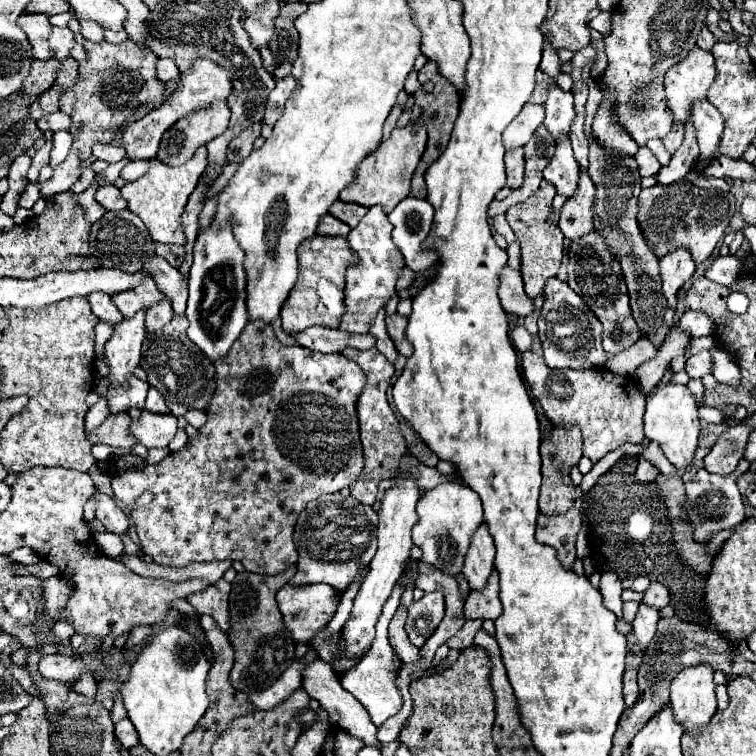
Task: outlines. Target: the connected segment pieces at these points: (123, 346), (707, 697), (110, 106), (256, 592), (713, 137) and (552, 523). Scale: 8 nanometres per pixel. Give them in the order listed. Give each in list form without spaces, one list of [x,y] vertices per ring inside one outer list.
[[[138,312],[134,318],[130,320],[122,320],[122,324],[118,324],[114,328],[112,338],[106,342],[106,362],[108,362],[108,374],[104,376],[104,380],[108,382],[108,392],[106,392],[106,402],[110,410],[128,410],[128,408],[144,408],[144,400],[146,400],[146,392],[150,388],[148,382],[142,382],[134,376],[134,370],[140,364],[140,348],[142,348],[142,340],[144,340],[144,316],[146,312]]]
[[[708,664],[684,668],[670,686],[672,716],[684,732],[698,736],[716,712],[716,684]]]
[[[132,40],[122,44],[110,42],[86,42],[84,44],[88,56],[80,64],[78,84],[62,94],[60,110],[72,118],[70,134],[74,136],[74,146],[68,158],[54,170],[54,176],[40,184],[42,198],[70,190],[80,178],[80,164],[92,156],[94,144],[110,144],[114,136],[132,122],[138,106],[142,104],[158,104],[164,96],[164,84],[156,78],[156,56],[152,50],[138,48]]]
[[[290,566],[276,576],[260,576],[252,572],[240,572],[232,582],[230,592],[230,622],[232,634],[230,640],[236,650],[236,662],[230,672],[230,682],[240,692],[258,692],[270,688],[282,672],[296,660],[294,656],[294,638],[282,622],[282,614],[276,604],[276,592],[296,574],[296,566]]]
[[[704,98],[694,104],[694,112],[690,116],[696,126],[696,136],[698,136],[698,146],[700,146],[700,156],[714,158],[718,156],[718,146],[722,140],[724,132],[724,118],[722,114]]]
[[[578,488],[578,502],[572,512],[566,512],[562,516],[546,518],[540,514],[538,528],[536,528],[536,540],[542,544],[548,544],[556,548],[560,562],[564,568],[572,568],[572,562],[576,558],[576,534],[580,530],[580,502],[582,502],[582,490]]]

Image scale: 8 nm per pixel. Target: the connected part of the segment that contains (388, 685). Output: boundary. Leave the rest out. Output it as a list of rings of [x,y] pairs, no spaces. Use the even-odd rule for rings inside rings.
[[[398,580],[394,584],[394,592],[390,594],[390,598],[386,600],[384,608],[382,608],[382,614],[378,618],[378,624],[376,624],[376,636],[374,636],[374,642],[370,646],[370,650],[366,652],[366,656],[358,662],[358,668],[346,672],[342,676],[342,686],[346,692],[350,692],[364,708],[366,712],[370,714],[372,722],[376,726],[380,726],[382,722],[386,722],[390,716],[394,716],[396,712],[400,712],[402,708],[402,694],[398,692],[396,688],[396,680],[400,676],[400,670],[402,670],[402,662],[400,658],[394,654],[390,642],[388,642],[388,624],[396,612],[396,608],[400,606],[400,598],[402,598],[402,582]]]

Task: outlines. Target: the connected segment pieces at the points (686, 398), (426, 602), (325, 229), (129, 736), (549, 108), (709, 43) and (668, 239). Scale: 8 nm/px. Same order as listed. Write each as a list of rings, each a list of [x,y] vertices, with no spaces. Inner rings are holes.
[[[662,384],[646,402],[644,414],[644,436],[652,442],[658,442],[664,456],[676,468],[688,468],[694,460],[694,452],[698,448],[698,434],[700,434],[700,420],[698,420],[698,406],[694,402],[692,392],[688,386],[680,384]]]
[[[442,592],[424,594],[422,600],[414,602],[408,608],[408,620],[406,620],[406,634],[414,646],[422,646],[436,626],[440,624],[444,616],[444,596]]]
[[[326,214],[326,216],[322,216],[316,232],[318,232],[318,234],[324,234],[324,236],[348,236],[350,226],[348,226],[348,224],[342,224],[342,222],[338,222],[334,216]]]
[[[122,718],[116,724],[116,738],[124,744],[124,748],[134,748],[138,744],[138,736],[136,736],[136,728],[132,726],[132,722],[128,718]]]
[[[550,86],[546,98],[546,118],[544,124],[558,140],[560,136],[570,136],[570,126],[576,116],[572,92],[564,92],[558,86]]]
[[[702,28],[702,32],[700,32],[700,36],[698,36],[698,42],[696,42],[702,50],[706,50],[706,52],[710,52],[712,50],[712,46],[716,44],[716,38],[714,38],[714,34],[708,30],[708,28]]]
[[[678,180],[670,186],[658,184],[644,188],[638,196],[638,226],[658,260],[676,248],[686,248],[692,254],[696,266],[700,266],[712,256],[712,250],[730,222],[726,212],[734,212],[734,206],[736,200],[730,192],[704,190],[698,186],[688,188],[686,180]]]

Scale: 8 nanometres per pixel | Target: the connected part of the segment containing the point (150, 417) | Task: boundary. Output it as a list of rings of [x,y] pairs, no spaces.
[[[144,408],[142,416],[132,420],[130,430],[134,430],[134,436],[140,444],[148,448],[166,448],[174,438],[178,426],[172,414],[154,414]]]

